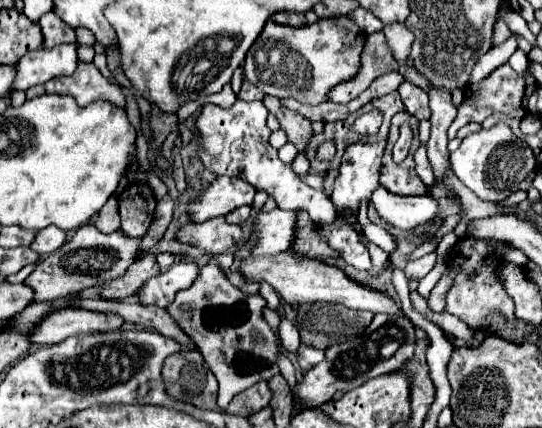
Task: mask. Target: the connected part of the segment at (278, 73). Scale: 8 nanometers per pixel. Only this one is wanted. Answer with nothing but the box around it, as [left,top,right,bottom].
[243,17,365,105]

